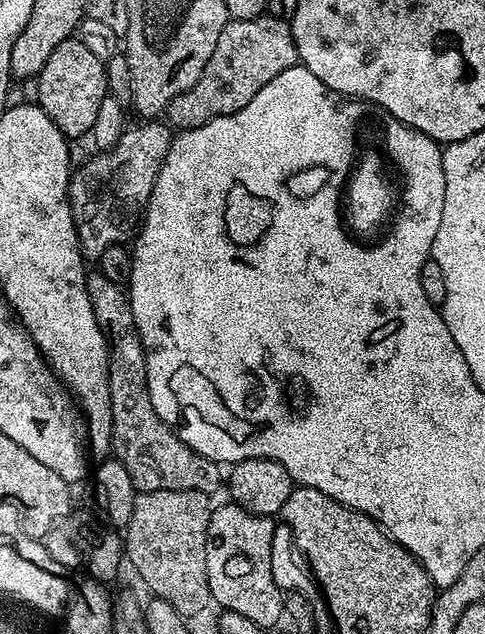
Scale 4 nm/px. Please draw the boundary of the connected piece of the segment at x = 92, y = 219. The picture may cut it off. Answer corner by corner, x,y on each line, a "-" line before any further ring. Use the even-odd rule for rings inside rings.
148,119
143,124
141,129
125,128
114,148
97,152
97,157
90,158
85,165
77,164
68,181
68,202
74,215
76,233
80,237
80,252
85,258
98,259
102,251
106,251
106,247
131,242
137,236
144,220
144,211
148,208
148,200
158,179
158,171
162,171
162,163
166,159
168,148
172,145
174,133
160,119

